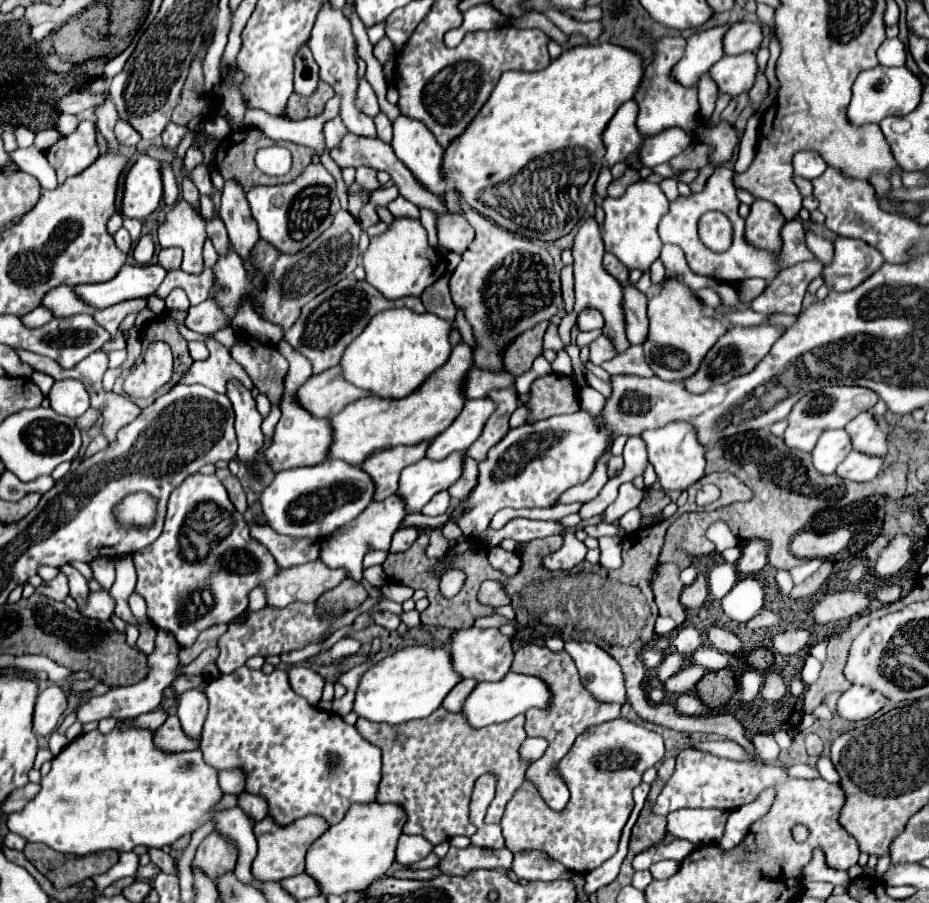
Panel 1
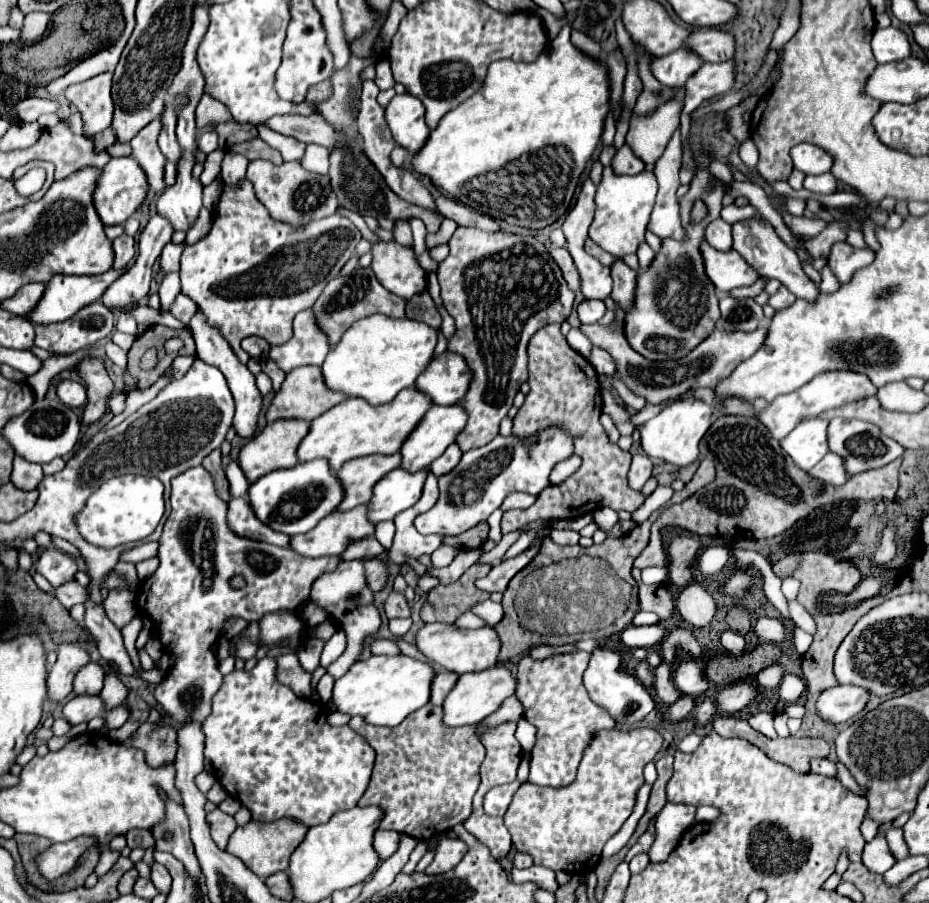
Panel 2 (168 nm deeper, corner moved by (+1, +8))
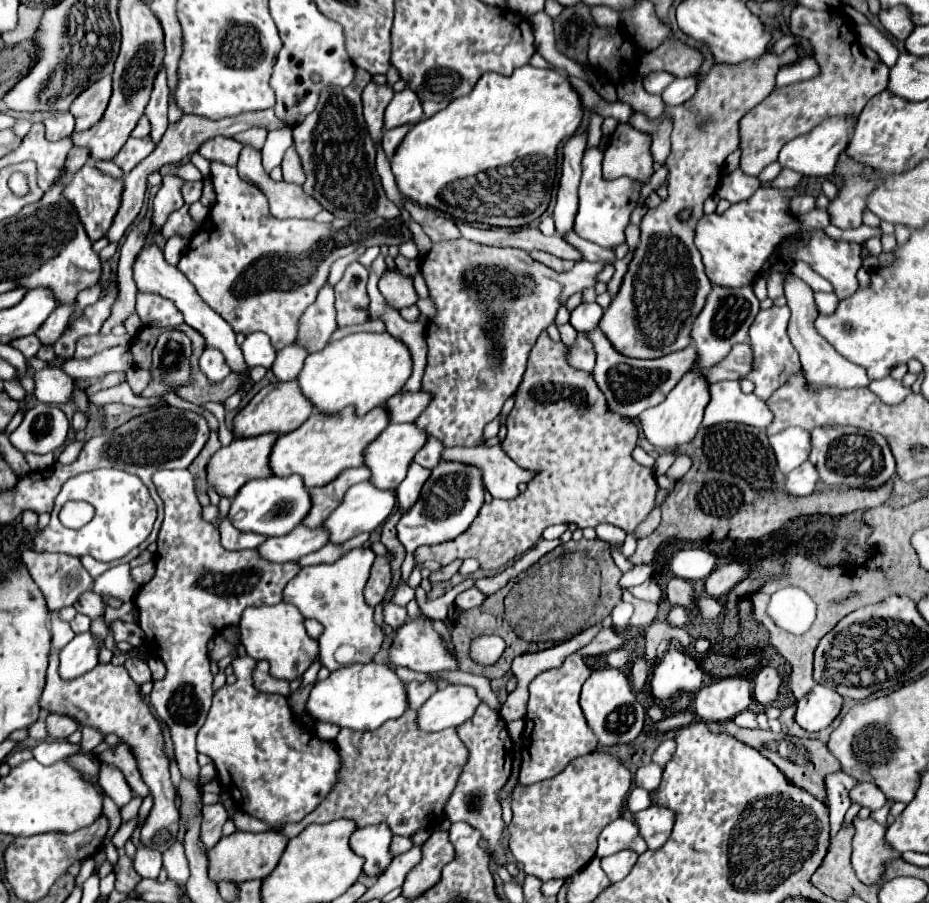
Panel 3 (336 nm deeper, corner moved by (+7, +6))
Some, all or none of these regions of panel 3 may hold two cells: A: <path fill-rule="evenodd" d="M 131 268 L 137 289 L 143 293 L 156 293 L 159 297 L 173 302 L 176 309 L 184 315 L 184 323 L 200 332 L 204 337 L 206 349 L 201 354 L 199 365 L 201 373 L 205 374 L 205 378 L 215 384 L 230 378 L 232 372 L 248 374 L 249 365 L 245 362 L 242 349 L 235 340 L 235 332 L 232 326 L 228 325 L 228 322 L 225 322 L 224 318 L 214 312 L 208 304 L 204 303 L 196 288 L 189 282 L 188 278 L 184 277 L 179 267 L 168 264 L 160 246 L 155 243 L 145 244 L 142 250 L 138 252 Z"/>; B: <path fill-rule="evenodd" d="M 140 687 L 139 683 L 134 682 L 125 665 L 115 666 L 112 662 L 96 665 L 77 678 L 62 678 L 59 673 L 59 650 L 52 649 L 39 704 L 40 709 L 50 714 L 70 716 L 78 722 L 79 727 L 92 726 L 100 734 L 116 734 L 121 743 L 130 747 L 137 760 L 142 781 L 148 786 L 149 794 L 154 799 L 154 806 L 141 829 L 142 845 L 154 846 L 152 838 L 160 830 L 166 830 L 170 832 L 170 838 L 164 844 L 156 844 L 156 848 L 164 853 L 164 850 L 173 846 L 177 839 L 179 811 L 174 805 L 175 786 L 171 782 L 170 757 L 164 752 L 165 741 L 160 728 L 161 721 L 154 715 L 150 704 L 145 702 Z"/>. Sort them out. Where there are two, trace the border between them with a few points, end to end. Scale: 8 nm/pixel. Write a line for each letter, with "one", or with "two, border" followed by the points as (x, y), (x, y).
A: two, border (206, 347), (217, 348), (223, 354), (224, 361), (232, 371)
B: one

